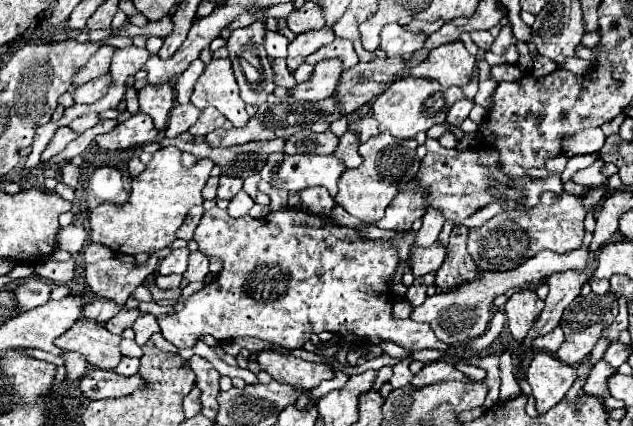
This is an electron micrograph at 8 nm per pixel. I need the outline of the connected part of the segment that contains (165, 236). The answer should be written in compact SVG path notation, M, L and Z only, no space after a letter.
M162 147L160 151L156 151L152 161L146 165L146 171L132 179L132 195L126 205L116 207L104 203L90 213L90 241L102 243L114 253L126 255L152 255L172 245L188 209L204 203L202 189L214 167L208 157L200 157L192 167L184 167L180 157L182 151L176 147Z

